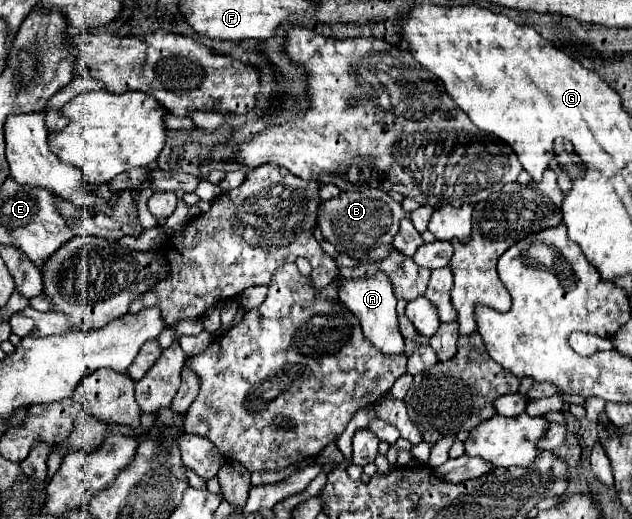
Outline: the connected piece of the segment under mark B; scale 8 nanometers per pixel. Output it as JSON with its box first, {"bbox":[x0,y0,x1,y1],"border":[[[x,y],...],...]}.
{"bbox":[317,189,407,261],"border":[[[365,189],[365,191],[343,191],[337,197],[321,203],[317,225],[323,237],[339,251],[353,259],[381,261],[391,253],[393,237],[399,231],[399,221],[407,217],[407,211],[395,203],[387,191]]]}

